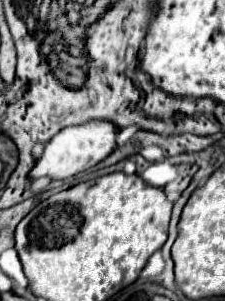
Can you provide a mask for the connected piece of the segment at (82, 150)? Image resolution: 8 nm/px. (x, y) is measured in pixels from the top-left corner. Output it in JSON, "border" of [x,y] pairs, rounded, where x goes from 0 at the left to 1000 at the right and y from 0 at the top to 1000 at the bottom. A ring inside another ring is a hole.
{"border":[[[396,402],[378,415],[333,415],[298,422],[271,442],[253,442],[191,502],[191,522],[156,542],[156,555],[129,575],[129,595],[156,601],[173,588],[218,588],[218,595],[298,595],[324,588],[360,568],[387,568],[422,555],[440,535],[458,535],[502,495],[511,495],[511,455],[520,455],[520,422],[484,402]]]}

